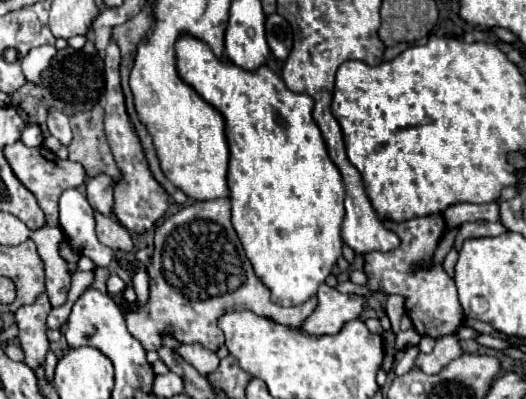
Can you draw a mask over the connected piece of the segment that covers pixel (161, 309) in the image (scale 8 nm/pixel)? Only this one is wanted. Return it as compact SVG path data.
M230 198L196 202L166 218L154 234L154 256L148 274L152 278L150 300L134 312L124 312L128 332L146 352L158 350L166 334L172 334L180 344L202 344L216 352L224 344L224 334L216 322L228 310L252 310L278 324L300 328L318 304L316 296L290 308L270 300L270 290L254 274L230 222Z

